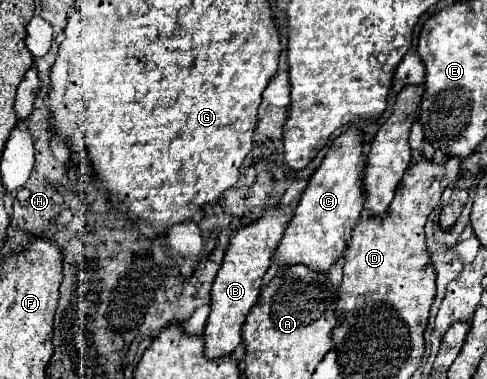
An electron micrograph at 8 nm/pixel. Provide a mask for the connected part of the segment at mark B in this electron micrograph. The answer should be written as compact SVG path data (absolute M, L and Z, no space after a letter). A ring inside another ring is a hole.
M292 207L266 209L266 213L252 225L238 229L226 249L224 261L216 273L212 291L210 291L210 315L204 327L204 355L208 359L220 359L230 355L240 345L240 331L246 321L246 315L254 307L260 295L260 283L270 267L270 257L278 247L278 241L284 235L284 229L292 217Z

